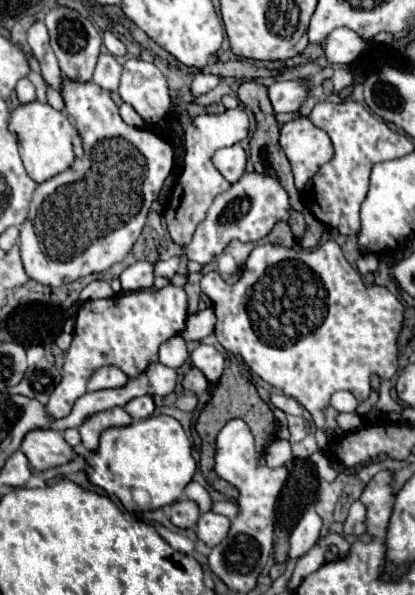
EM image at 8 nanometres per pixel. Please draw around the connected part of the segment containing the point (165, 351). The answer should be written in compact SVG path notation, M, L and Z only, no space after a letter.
M178 334L178 336L172 336L170 340L166 340L162 346L160 346L160 362L164 366L170 366L174 370L178 370L182 364L186 364L188 360L188 348L186 348L186 342L184 338Z

